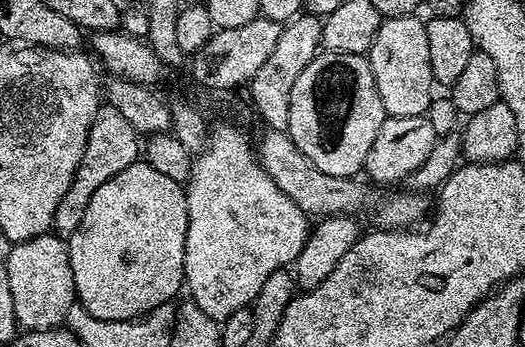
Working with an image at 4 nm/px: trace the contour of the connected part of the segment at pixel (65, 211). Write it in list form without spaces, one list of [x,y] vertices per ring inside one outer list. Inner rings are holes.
[[[109,105],[99,106],[90,126],[82,160],[68,185],[68,193],[64,193],[60,205],[56,205],[53,234],[59,237],[73,235],[84,217],[84,209],[88,205],[92,193],[96,193],[96,189],[100,189],[100,185],[104,185],[104,181],[116,177],[116,173],[128,169],[132,164],[139,162],[139,159],[140,136],[128,121],[128,117],[116,113],[116,109],[112,109]]]

